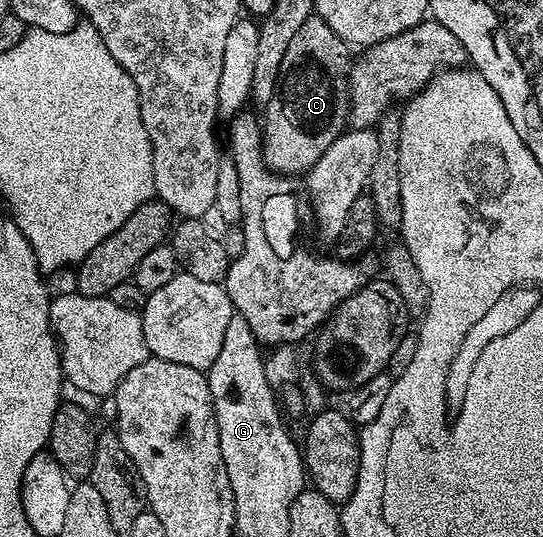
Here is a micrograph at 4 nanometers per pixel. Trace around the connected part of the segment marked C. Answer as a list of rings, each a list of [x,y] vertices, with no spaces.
[[[312,17],[297,29],[285,57],[281,57],[281,73],[275,86],[273,97],[262,112],[263,125],[263,160],[270,171],[284,177],[299,177],[311,170],[311,167],[337,141],[349,123],[351,97],[349,94],[349,55],[348,44],[326,24],[326,21]]]

